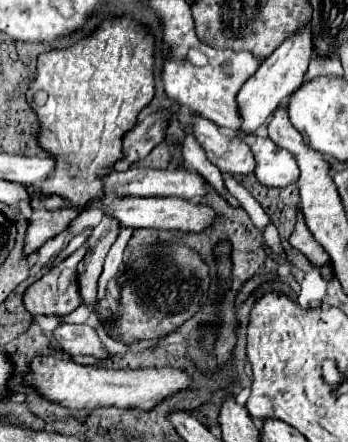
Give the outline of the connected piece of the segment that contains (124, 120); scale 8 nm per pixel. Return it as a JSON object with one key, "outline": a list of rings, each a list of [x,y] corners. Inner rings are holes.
{"outline":[[[127,18],[107,20],[95,34],[75,46],[39,56],[37,78],[29,86],[27,98],[39,90],[47,92],[47,102],[37,108],[43,126],[39,144],[55,154],[59,162],[57,172],[47,178],[39,190],[65,198],[67,206],[57,212],[47,212],[39,200],[33,200],[33,216],[25,238],[27,254],[65,230],[87,202],[99,196],[99,176],[121,158],[123,134],[135,126],[137,114],[153,98],[153,38],[143,26]],[[47,214],[53,218],[53,226],[47,226]]]}

